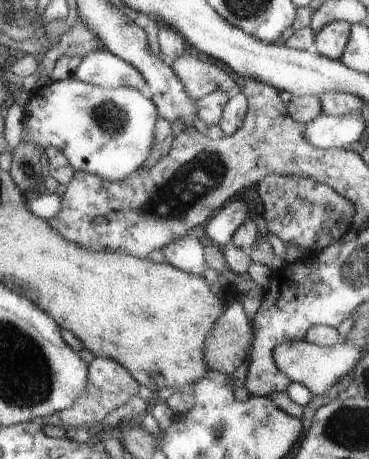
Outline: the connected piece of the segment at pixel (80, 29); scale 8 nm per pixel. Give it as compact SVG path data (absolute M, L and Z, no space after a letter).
M77 18L72 27L64 32L56 44L53 44L44 53L44 62L40 64L40 72L44 72L44 64L52 66L52 62L62 55L87 55L91 50L102 49L100 41L93 35L85 24Z

